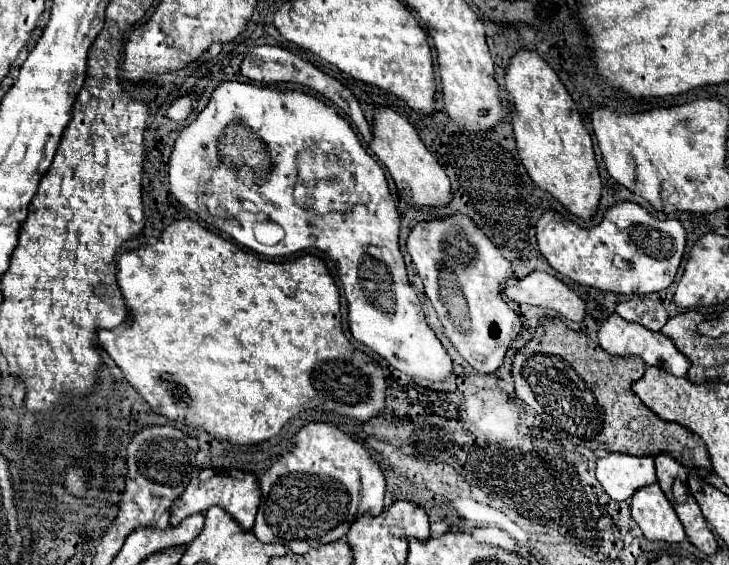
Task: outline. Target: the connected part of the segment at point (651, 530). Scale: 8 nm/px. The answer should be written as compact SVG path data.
M649 485L643 487L643 491L637 491L631 499L631 513L647 541L681 543L685 539L685 529L659 485Z

